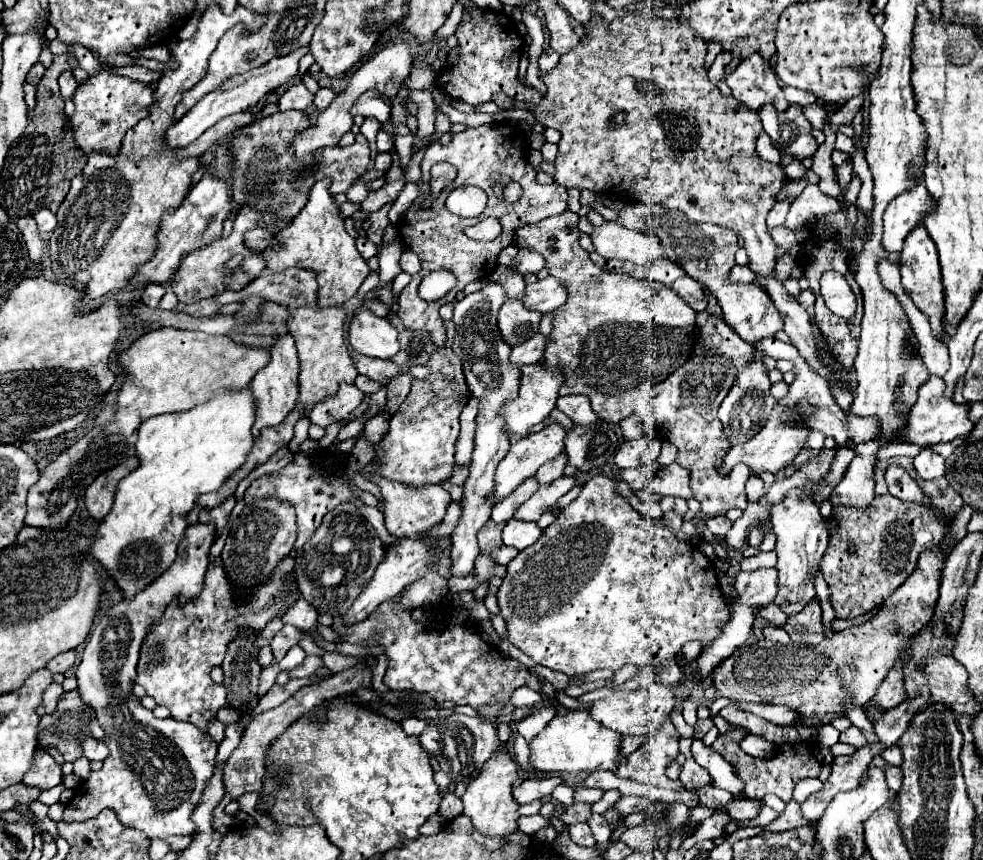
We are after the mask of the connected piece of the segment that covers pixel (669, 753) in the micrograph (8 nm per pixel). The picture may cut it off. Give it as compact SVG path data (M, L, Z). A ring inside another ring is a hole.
M667 716L659 732L651 734L651 738L641 748L629 754L627 764L617 768L615 774L619 778L629 778L629 780L635 780L647 786L667 788L671 780L665 776L665 770L679 754L677 740L679 740L679 734L671 718Z

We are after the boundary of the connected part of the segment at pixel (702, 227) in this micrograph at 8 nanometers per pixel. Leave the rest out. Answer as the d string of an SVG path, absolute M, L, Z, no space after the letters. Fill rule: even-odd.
M639 202L625 204L617 212L615 222L631 230L655 234L665 248L665 256L675 264L679 264L691 278L705 284L709 292L719 300L719 306L723 308L723 320L727 320L727 324L743 340L753 344L763 338L771 338L779 330L783 330L783 316L779 316L779 310L775 308L775 304L771 304L771 296L767 296L763 288L759 288L757 284L739 284L729 280L731 268L735 266L735 250L739 248L737 234L733 230L715 224L695 224L689 222L679 210L669 210L659 204L639 204Z

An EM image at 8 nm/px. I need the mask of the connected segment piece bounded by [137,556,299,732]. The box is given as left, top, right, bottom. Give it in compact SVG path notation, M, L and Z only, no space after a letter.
M287 556L287 560L275 568L275 576L271 576L267 584L259 584L255 596L249 596L247 600L247 596L235 596L235 592L231 592L223 562L221 558L215 558L209 564L201 594L185 604L179 604L179 600L169 604L159 622L147 632L137 664L137 684L141 684L147 690L147 696L155 698L157 704L167 706L175 720L189 720L205 732L209 722L217 716L217 710L227 702L225 688L211 680L213 666L223 664L223 656L239 630L253 630L259 634L271 620L283 616L297 602L299 590L293 568L295 558Z

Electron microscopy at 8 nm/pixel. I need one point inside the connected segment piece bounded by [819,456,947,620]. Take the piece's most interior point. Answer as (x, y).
(872, 553)

